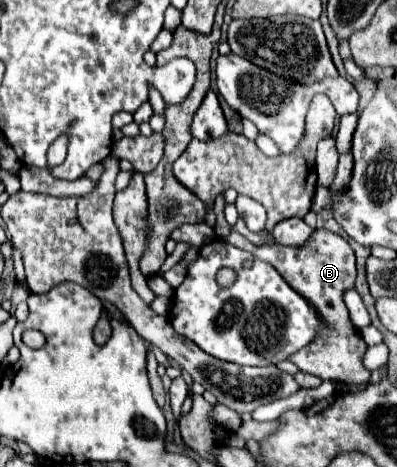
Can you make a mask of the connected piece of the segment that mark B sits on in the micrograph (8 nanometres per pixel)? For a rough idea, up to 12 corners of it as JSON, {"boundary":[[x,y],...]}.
{"boundary":[[317,228],[301,246],[221,240],[273,264],[321,316],[289,358],[301,372],[369,382],[345,290],[355,254]]}

